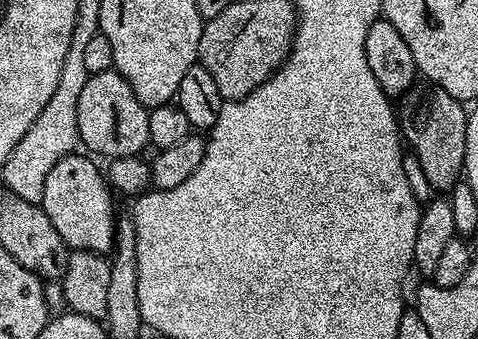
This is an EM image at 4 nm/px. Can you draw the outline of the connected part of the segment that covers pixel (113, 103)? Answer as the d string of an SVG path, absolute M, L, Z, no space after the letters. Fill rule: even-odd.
M116 70L91 74L87 84L79 95L79 124L80 145L90 155L102 154L105 160L138 156L150 145L149 141L149 110L131 92L131 84L123 80Z

